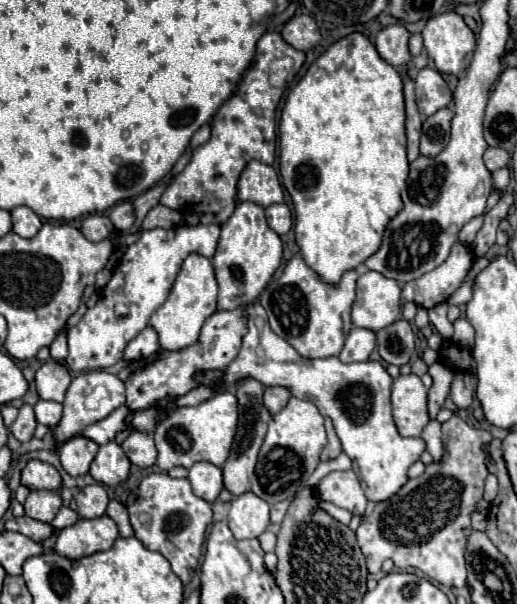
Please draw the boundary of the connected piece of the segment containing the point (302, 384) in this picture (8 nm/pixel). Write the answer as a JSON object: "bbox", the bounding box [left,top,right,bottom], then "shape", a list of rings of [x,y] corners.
{"bbox":[225,302,425,502],"shape":[[[253,302],[247,306],[247,318],[249,318],[249,332],[243,338],[243,346],[239,356],[229,364],[225,370],[225,390],[233,388],[237,380],[245,376],[253,376],[255,380],[261,380],[265,386],[287,386],[293,396],[311,400],[321,416],[331,418],[333,428],[343,444],[343,452],[353,460],[353,470],[359,476],[361,488],[365,490],[365,496],[371,502],[381,502],[393,496],[405,482],[407,482],[407,470],[411,464],[419,460],[419,456],[425,450],[425,442],[421,438],[403,438],[399,436],[393,416],[391,416],[391,382],[393,378],[389,376],[387,368],[377,362],[377,360],[367,360],[367,362],[353,362],[353,364],[343,364],[339,358],[321,358],[321,360],[305,360],[297,356],[293,346],[285,340],[281,340],[271,328],[267,320],[267,312],[259,302]]]}

